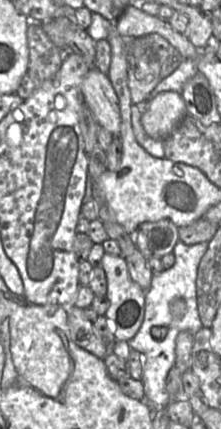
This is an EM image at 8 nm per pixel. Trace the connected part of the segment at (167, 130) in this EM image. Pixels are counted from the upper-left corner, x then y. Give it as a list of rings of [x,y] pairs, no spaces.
[[[166,91],[145,102],[141,123],[149,137],[163,142],[186,115],[187,108],[182,95]]]

